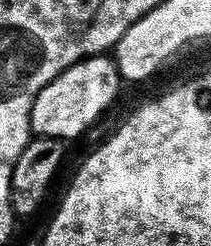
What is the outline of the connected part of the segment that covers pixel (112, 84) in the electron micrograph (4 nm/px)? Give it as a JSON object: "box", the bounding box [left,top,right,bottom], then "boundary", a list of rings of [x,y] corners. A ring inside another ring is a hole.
{"box":[30,54,123,140],"boundary":[[[97,54],[93,58],[84,58],[55,76],[55,80],[51,80],[51,84],[44,86],[39,96],[35,96],[30,131],[42,138],[70,140],[79,137],[116,100],[120,86],[123,86],[123,79],[112,57]]]}

